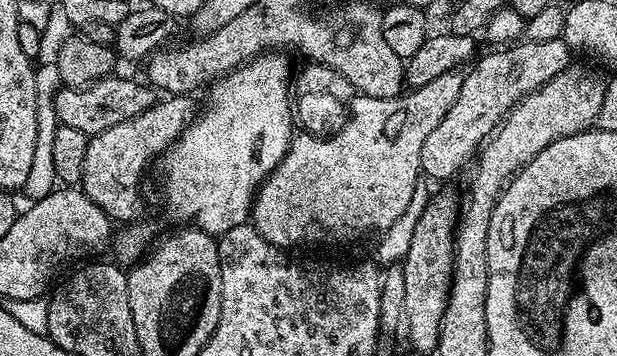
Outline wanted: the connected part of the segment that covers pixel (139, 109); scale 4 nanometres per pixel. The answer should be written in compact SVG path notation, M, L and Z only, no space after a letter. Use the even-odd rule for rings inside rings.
M113 74L94 82L89 88L61 87L52 105L61 124L74 126L74 130L82 130L91 138L102 130L110 130L110 126L118 126L118 122L126 122L130 118L140 116L156 103L157 89L151 86L132 88L130 81L123 80L119 74Z

